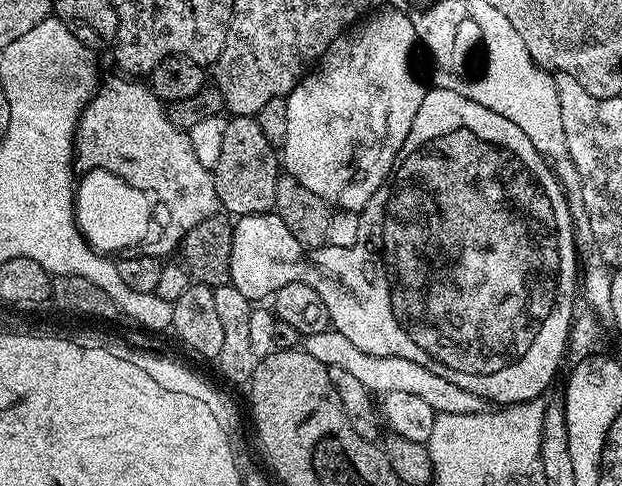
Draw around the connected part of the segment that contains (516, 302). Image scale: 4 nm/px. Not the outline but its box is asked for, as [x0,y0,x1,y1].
[231,88,579,406]

